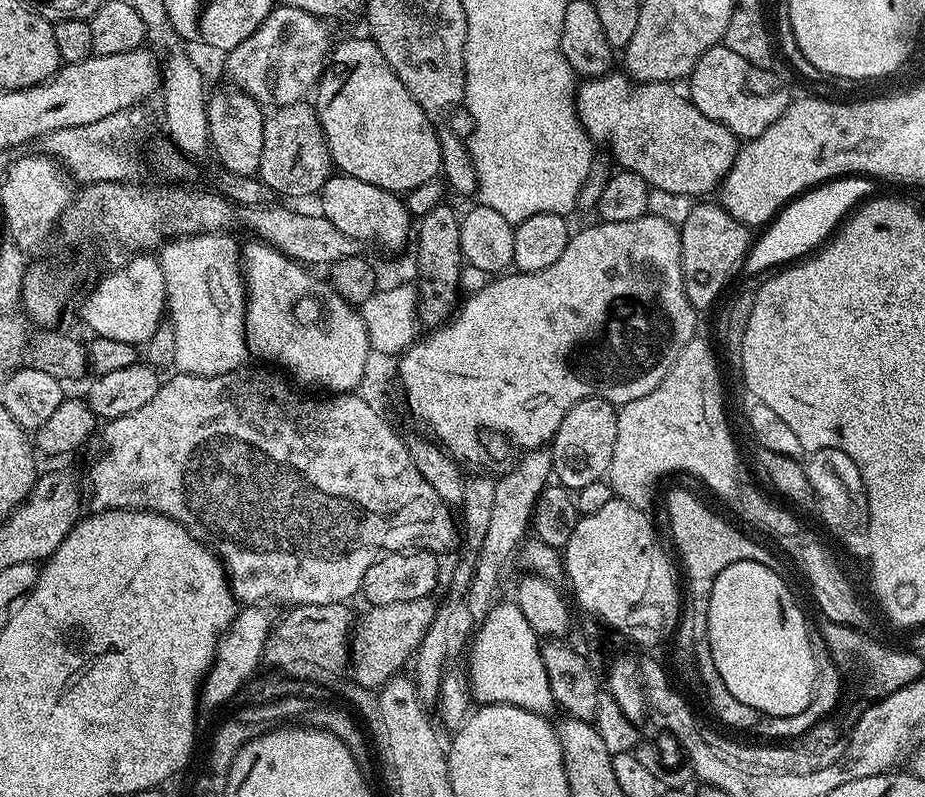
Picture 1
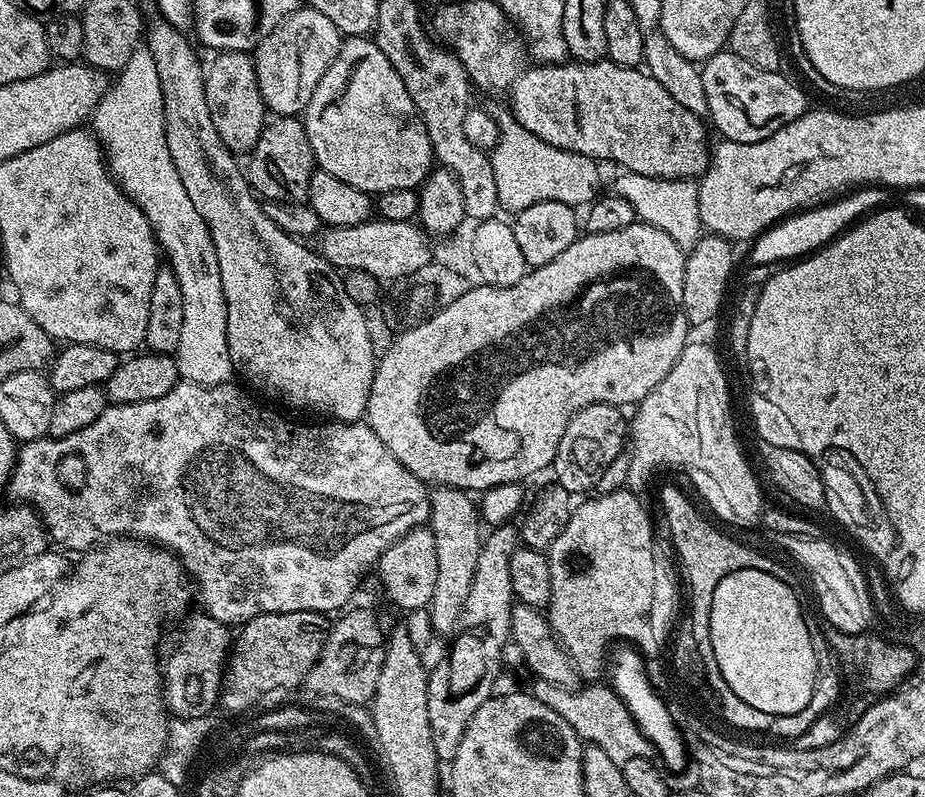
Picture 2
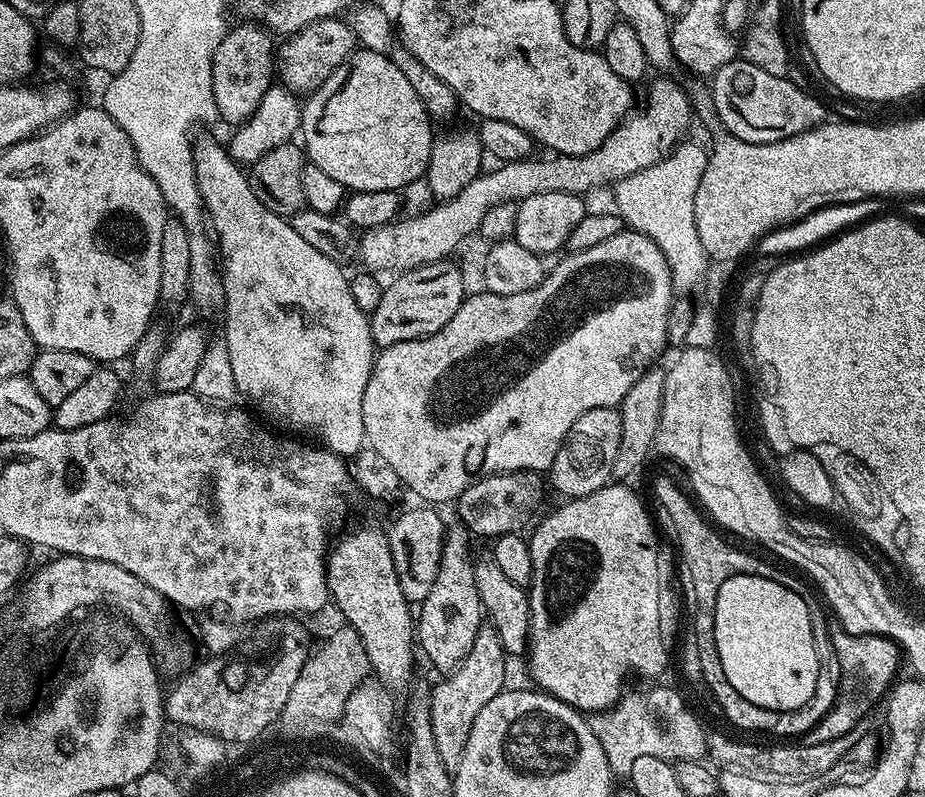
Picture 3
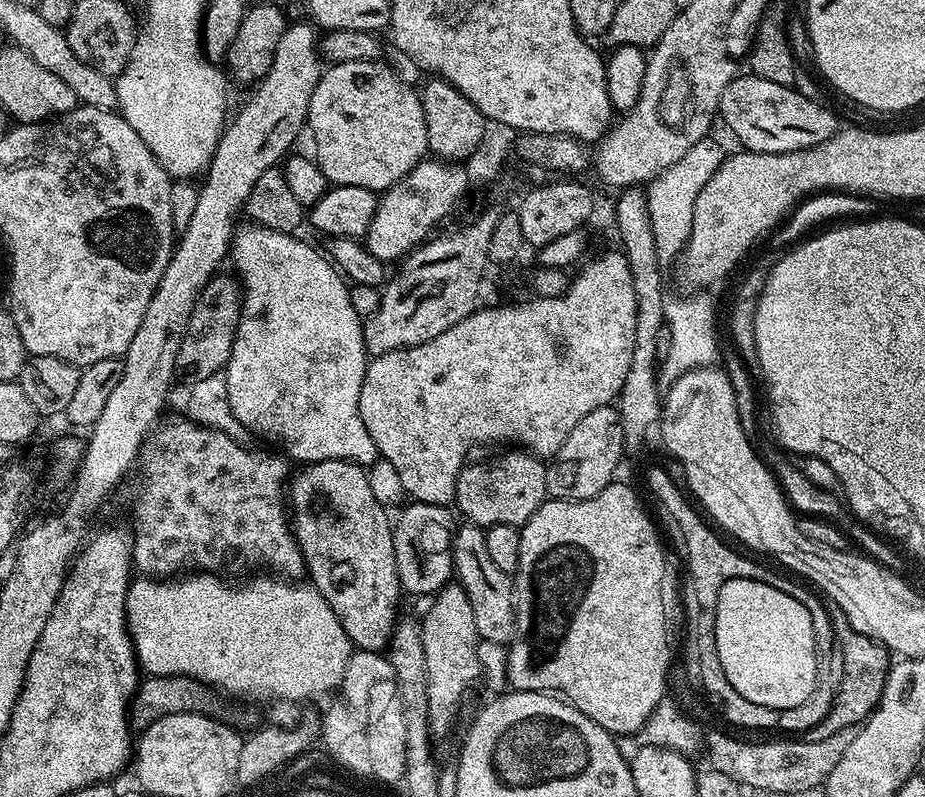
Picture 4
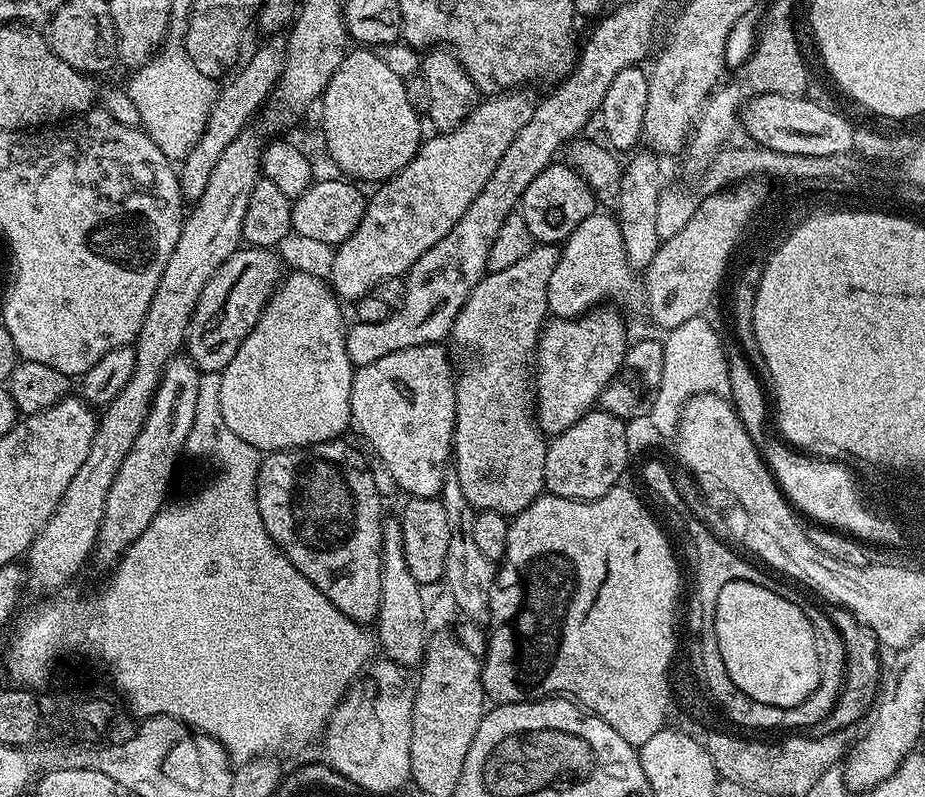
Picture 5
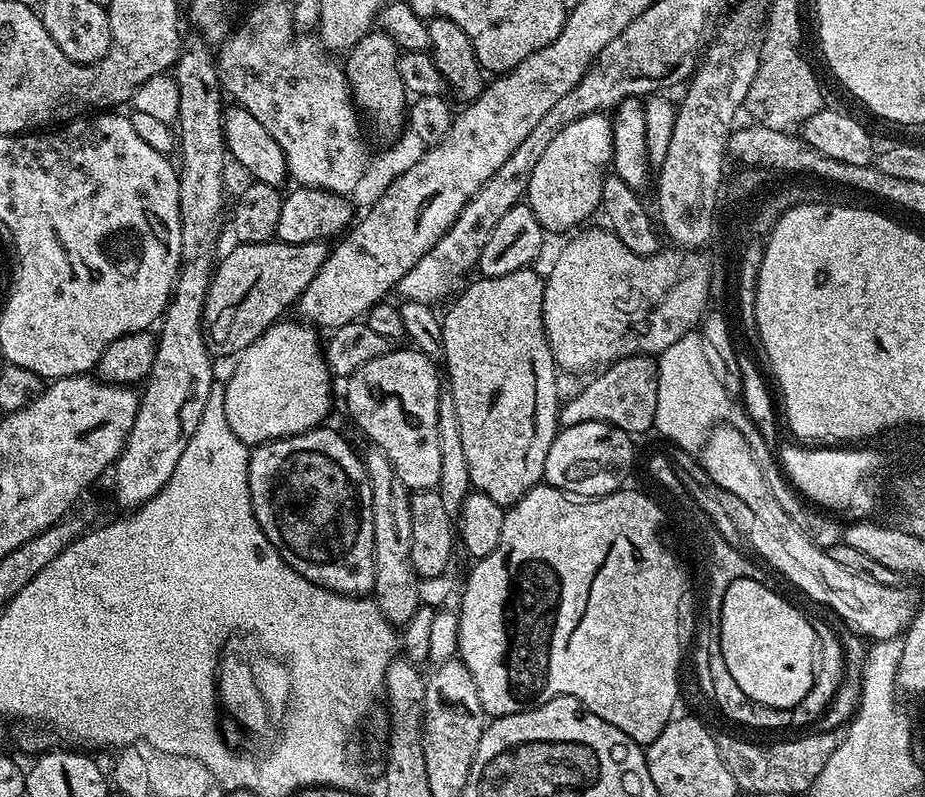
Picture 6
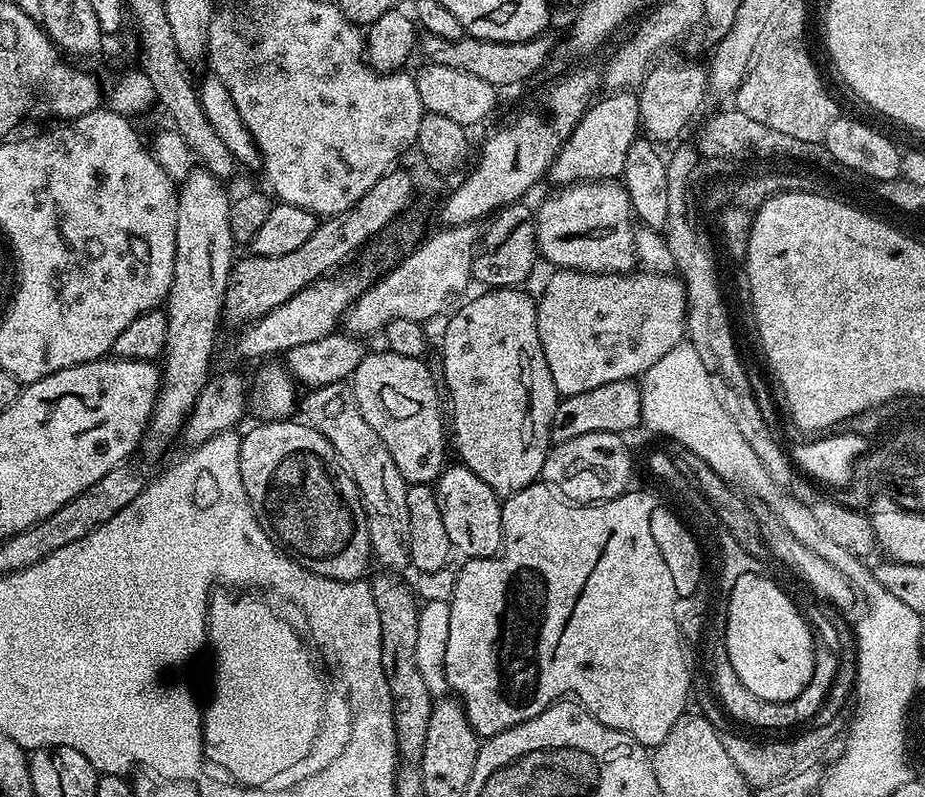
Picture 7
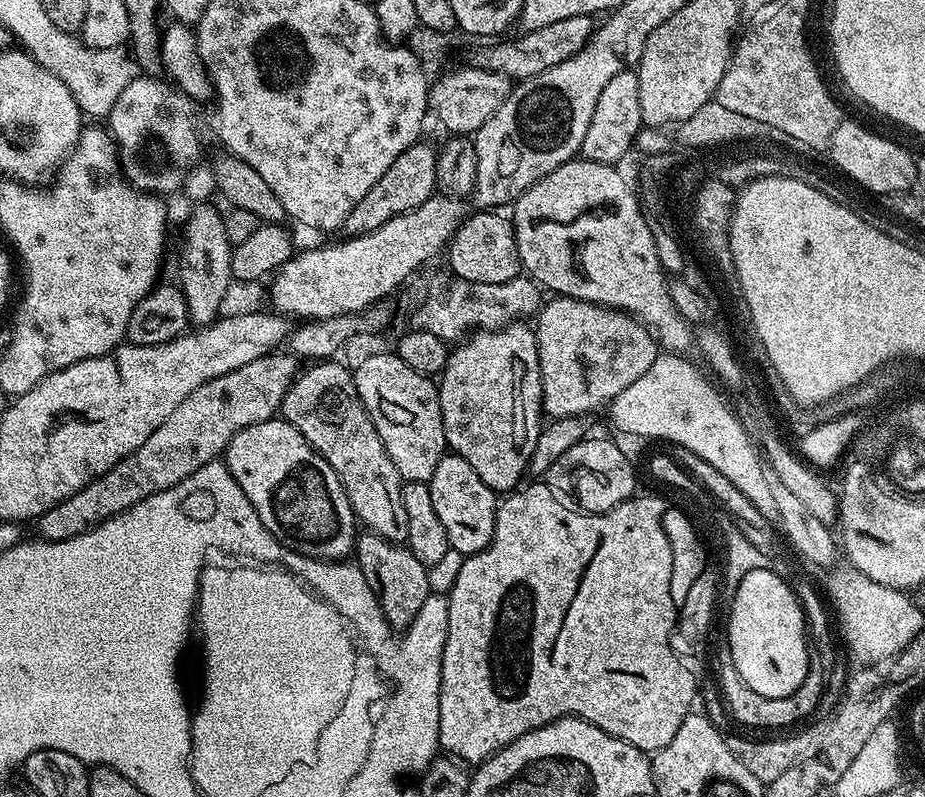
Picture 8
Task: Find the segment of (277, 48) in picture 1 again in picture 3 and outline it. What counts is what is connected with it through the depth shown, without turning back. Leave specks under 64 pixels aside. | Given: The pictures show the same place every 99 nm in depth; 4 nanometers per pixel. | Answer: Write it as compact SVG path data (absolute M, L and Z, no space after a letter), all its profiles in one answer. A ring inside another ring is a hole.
M344 18L310 22L310 26L287 37L283 43L284 45L281 48L279 45L278 51L275 53L274 68L278 73L279 83L297 94L311 94L318 86L322 86L322 82L326 82L326 78L330 78L330 74L334 74L334 70L338 70L338 66L342 66L342 62L346 62L346 58L358 47L354 30Z

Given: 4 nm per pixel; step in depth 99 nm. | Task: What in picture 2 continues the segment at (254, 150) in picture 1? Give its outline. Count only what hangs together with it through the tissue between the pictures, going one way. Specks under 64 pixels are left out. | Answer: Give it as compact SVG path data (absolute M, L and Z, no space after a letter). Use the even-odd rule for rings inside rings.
M217 51L213 56L216 57L207 61L204 70L204 89L214 130L218 130L218 138L226 142L233 154L251 153L266 123L266 109L258 86L255 59L247 52Z

